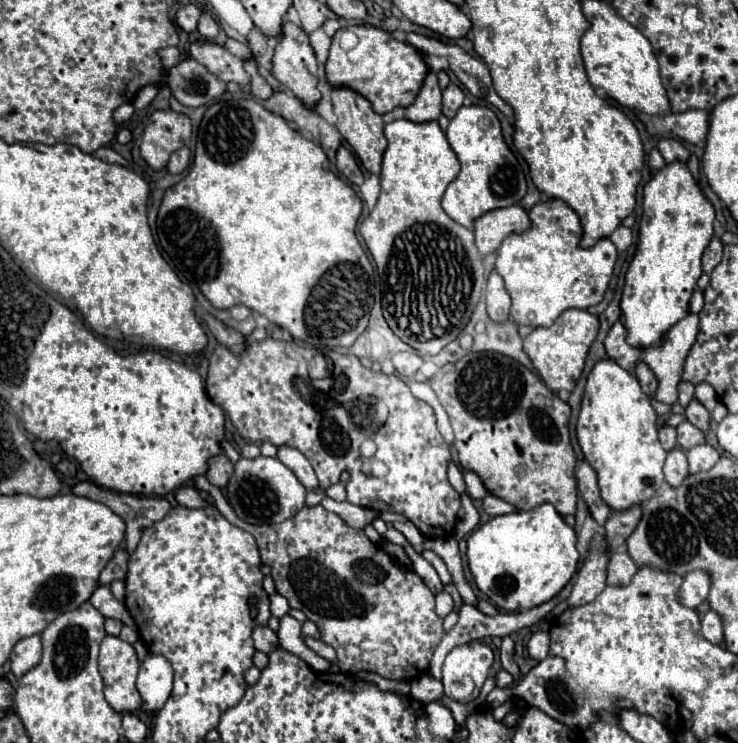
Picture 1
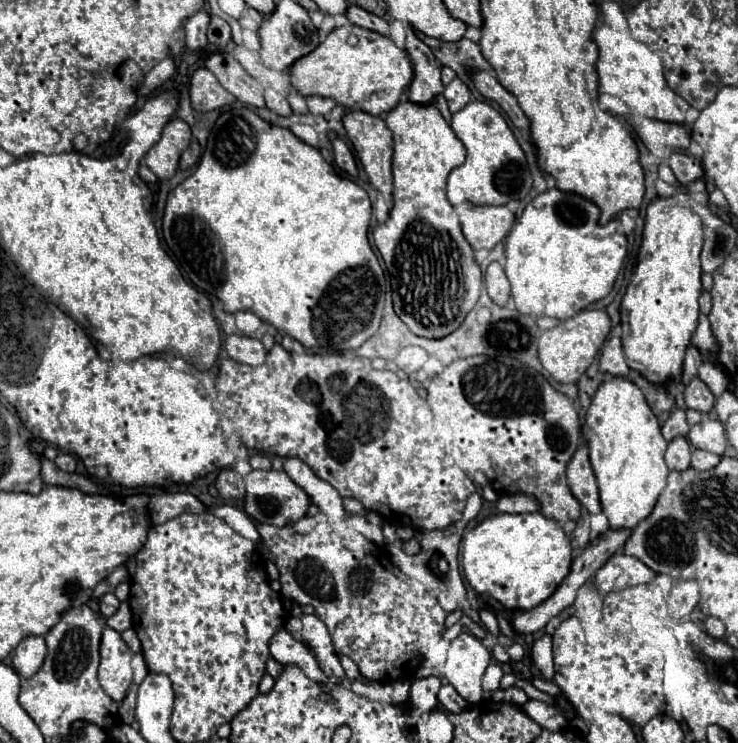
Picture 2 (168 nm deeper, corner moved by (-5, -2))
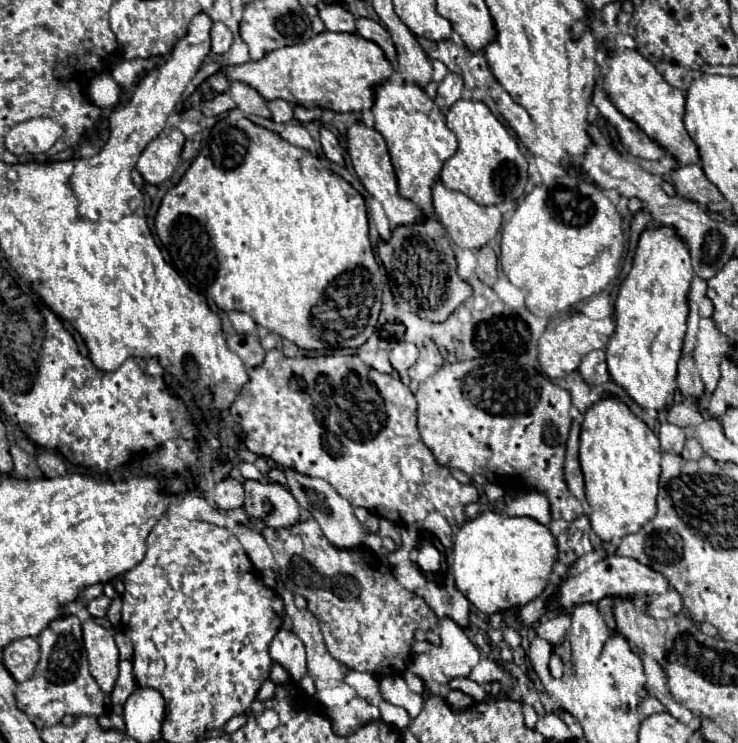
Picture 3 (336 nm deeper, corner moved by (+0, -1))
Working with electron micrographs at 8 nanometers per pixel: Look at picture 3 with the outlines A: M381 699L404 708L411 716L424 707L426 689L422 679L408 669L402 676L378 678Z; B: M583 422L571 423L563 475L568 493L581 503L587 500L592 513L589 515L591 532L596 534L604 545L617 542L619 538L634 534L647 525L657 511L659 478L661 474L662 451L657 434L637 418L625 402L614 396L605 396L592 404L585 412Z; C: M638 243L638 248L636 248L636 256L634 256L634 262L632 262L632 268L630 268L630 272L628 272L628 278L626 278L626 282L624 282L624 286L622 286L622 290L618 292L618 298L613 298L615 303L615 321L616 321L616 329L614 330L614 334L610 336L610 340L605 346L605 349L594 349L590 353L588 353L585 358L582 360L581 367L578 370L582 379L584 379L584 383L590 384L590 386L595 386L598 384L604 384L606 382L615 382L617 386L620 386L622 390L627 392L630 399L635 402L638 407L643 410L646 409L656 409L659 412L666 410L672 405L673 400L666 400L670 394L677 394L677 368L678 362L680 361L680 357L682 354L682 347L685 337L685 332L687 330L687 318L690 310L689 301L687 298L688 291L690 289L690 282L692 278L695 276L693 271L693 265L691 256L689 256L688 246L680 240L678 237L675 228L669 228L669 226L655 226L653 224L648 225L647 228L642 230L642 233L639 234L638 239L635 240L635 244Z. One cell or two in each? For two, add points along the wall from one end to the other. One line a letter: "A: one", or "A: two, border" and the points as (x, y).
A: two, border (402, 675), (403, 680), (412, 690), (425, 695)
B: two, border (582, 423), (579, 432), (578, 462), (583, 473), (584, 497), (586, 499)
C: two, border (605, 349), (605, 364), (611, 380)

